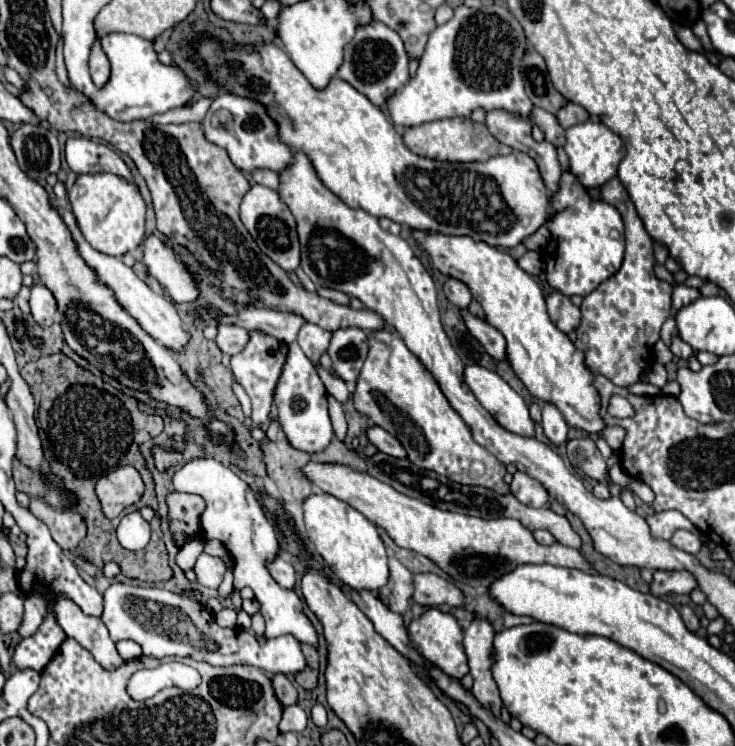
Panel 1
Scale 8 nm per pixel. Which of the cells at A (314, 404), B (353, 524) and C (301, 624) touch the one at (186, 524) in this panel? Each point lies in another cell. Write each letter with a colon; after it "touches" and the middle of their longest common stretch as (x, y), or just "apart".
A: apart
B: apart
C: touches (204, 508)

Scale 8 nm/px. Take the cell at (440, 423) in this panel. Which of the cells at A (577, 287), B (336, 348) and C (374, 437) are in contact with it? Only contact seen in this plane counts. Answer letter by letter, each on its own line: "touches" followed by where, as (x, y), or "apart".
A: apart
B: touches (363, 363)
C: touches (392, 435)

